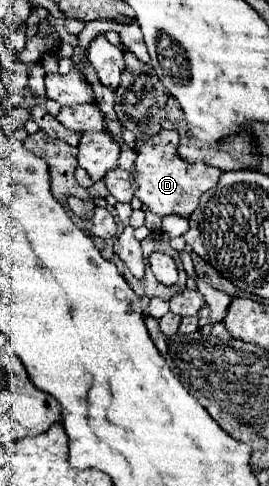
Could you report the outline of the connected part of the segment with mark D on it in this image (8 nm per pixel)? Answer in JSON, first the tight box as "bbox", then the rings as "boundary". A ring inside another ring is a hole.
{"bbox":[132,130,222,218],"boundary":[[[166,130],[158,132],[150,138],[136,140],[136,166],[134,166],[134,174],[132,174],[132,182],[138,186],[136,198],[140,198],[142,204],[158,216],[178,214],[178,216],[188,218],[196,210],[200,196],[218,184],[218,178],[222,172],[204,162],[188,164],[188,162],[180,160],[176,154],[174,138],[172,138],[172,142],[166,142],[166,140],[168,140]]]}

